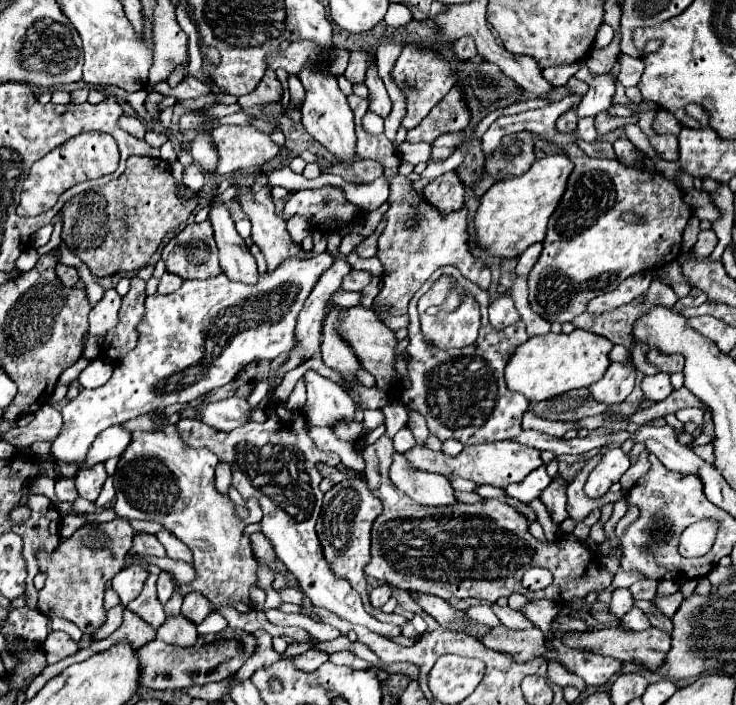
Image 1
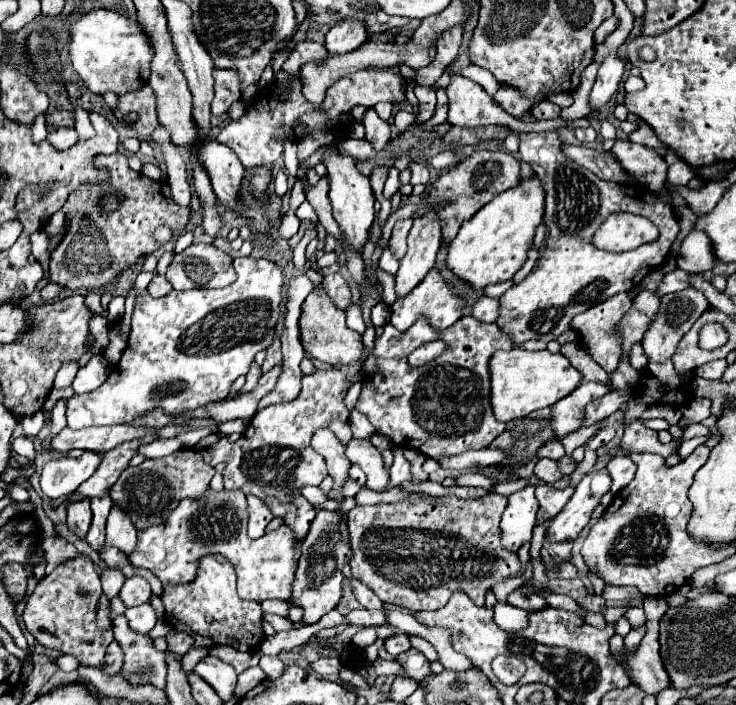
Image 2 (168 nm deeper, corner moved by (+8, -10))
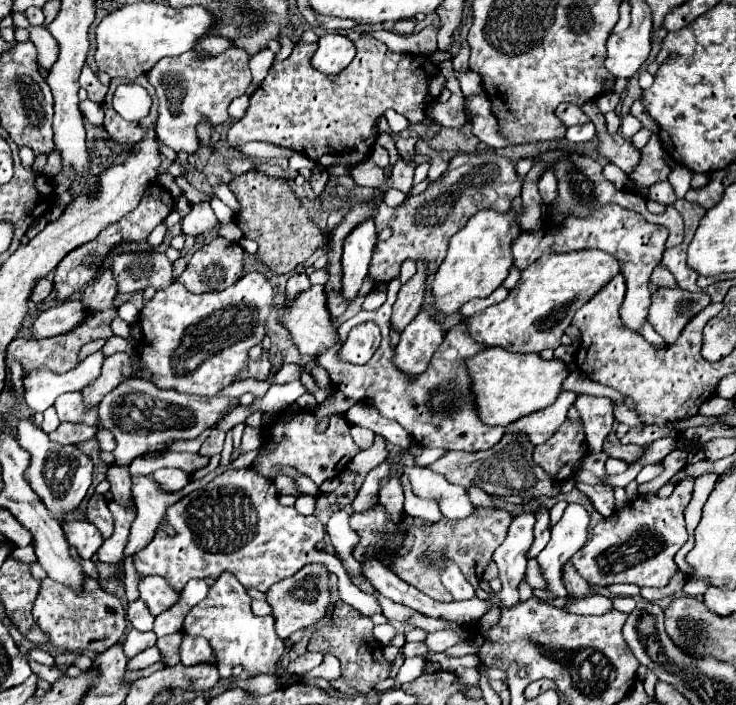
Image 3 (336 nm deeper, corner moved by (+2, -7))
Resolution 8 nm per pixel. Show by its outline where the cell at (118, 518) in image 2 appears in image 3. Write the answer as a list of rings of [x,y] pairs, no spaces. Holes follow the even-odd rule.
[[[107,464],[105,480],[111,484],[111,492],[117,504],[131,506],[131,474],[127,468],[117,468],[117,464]]]

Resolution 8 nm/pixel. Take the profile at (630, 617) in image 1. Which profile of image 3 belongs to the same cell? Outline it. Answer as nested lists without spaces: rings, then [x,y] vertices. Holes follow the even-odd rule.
[[[595,594],[591,598],[577,598],[577,600],[569,600],[563,610],[571,612],[571,614],[605,614],[611,608],[611,600],[601,596],[601,594]]]

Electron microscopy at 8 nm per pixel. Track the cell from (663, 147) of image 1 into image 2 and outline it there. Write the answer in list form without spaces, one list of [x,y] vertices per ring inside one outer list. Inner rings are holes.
[[[617,139],[613,153],[619,157],[623,167],[631,171],[631,175],[635,175],[637,181],[645,185],[649,191],[657,193],[665,187],[667,163],[655,149],[645,147],[641,143]]]

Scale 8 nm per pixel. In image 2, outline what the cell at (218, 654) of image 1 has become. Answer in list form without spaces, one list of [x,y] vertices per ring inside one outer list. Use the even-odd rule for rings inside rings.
[[[77,553],[77,557],[63,561],[53,573],[39,581],[27,601],[23,621],[29,633],[43,647],[75,655],[77,661],[85,667],[95,667],[101,671],[107,669],[105,649],[113,639],[109,599],[101,591],[101,581],[95,563],[85,553]]]

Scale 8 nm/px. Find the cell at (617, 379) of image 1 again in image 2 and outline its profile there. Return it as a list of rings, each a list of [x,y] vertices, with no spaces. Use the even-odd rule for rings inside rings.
[[[589,381],[589,383],[581,383],[571,395],[567,395],[559,403],[555,403],[553,405],[553,419],[551,419],[551,427],[553,427],[555,435],[563,437],[563,435],[579,429],[585,421],[585,407],[591,401],[601,399],[609,391],[611,391],[609,385]]]

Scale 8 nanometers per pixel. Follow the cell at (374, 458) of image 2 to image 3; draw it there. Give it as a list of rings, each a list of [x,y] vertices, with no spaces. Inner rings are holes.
[[[351,426],[351,436],[353,436],[355,444],[361,448],[369,448],[373,444],[373,438],[375,438],[375,434],[371,430],[361,428],[361,426]]]

